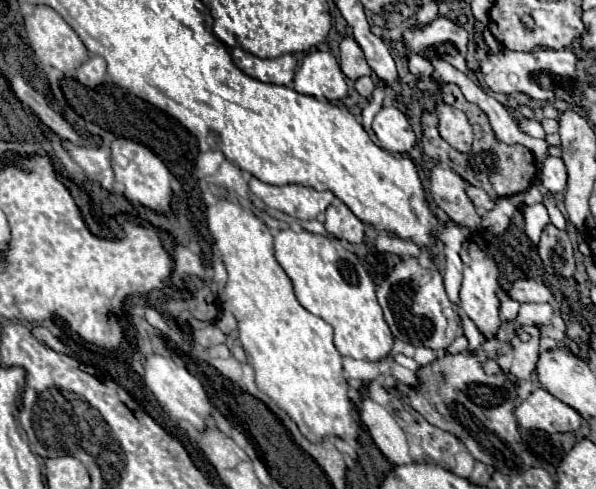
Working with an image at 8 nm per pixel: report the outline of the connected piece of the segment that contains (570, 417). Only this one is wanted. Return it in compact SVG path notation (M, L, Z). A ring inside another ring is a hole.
M544 388L534 390L518 408L518 424L524 430L544 430L548 434L556 432L576 432L580 428L580 414L554 398Z

